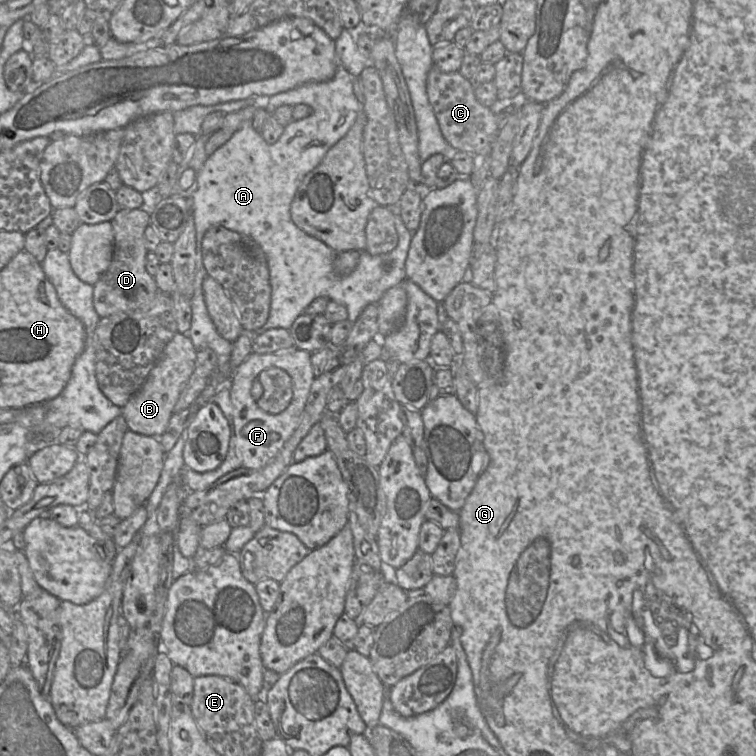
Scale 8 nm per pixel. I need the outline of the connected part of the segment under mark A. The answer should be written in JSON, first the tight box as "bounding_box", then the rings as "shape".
{"bounding_box":[191,28,413,341],"shape":[[[344,28],[335,44],[338,67],[333,79],[327,82],[302,84],[271,96],[265,104],[265,109],[269,114],[273,114],[280,106],[299,104],[311,106],[313,114],[301,120],[291,121],[274,144],[266,143],[261,133],[253,129],[251,121],[244,122],[240,129],[206,160],[199,174],[198,187],[191,196],[196,228],[196,270],[199,271],[202,268],[204,234],[213,225],[222,225],[229,230],[252,238],[266,254],[271,285],[270,312],[266,323],[261,328],[253,332],[243,332],[250,334],[253,341],[255,337],[269,329],[290,330],[296,318],[304,313],[308,305],[317,297],[327,297],[330,301],[333,300],[345,306],[348,312],[347,319],[354,323],[366,306],[377,303],[388,289],[408,279],[405,262],[413,234],[406,228],[400,214],[394,216],[394,224],[398,233],[396,248],[390,253],[380,255],[371,255],[366,250],[361,251],[356,268],[346,277],[336,275],[333,270],[333,261],[337,252],[298,228],[291,218],[291,204],[302,180],[321,163],[329,149],[346,135],[356,122],[363,106],[353,92],[353,78],[359,77],[370,62],[359,52],[354,31]]]}

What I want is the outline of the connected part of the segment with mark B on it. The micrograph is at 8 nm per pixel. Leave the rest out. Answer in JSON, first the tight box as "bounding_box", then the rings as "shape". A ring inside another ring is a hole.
{"bounding_box":[121,332,197,437],"shape":[[[176,332],[165,346],[143,385],[121,408],[121,414],[127,422],[128,430],[146,436],[160,437],[167,429],[180,393],[196,366],[197,350],[191,339],[188,334]]]}

